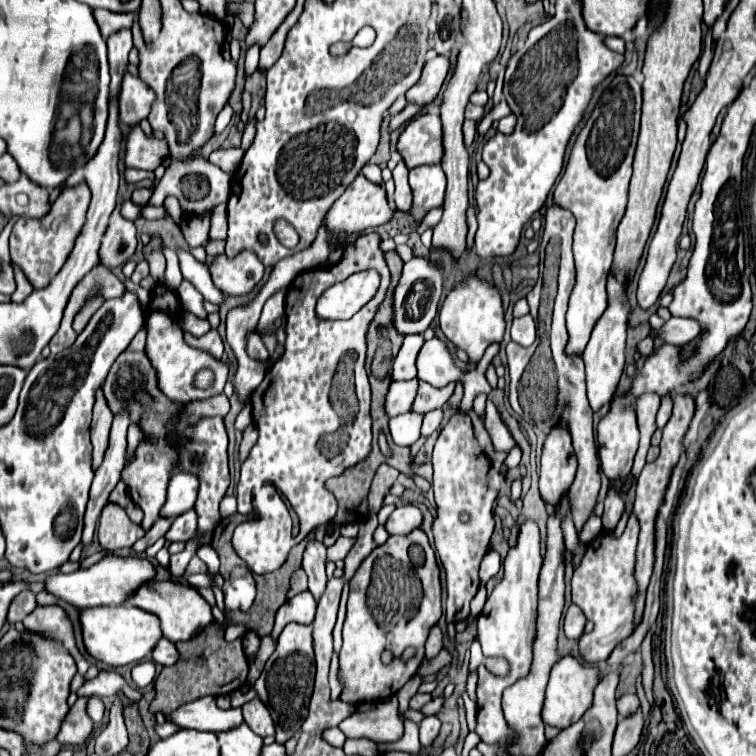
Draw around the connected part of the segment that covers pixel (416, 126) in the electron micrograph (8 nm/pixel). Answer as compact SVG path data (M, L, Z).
M436 113L416 115L402 131L398 139L398 151L406 165L438 165L442 161L442 125Z

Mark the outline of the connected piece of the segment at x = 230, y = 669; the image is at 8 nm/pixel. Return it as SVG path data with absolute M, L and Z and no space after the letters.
M212 623L210 627L200 631L198 637L186 643L176 643L176 647L180 649L178 663L174 667L164 667L156 679L156 697L150 703L152 715L162 713L168 719L168 713L176 711L188 701L200 699L204 695L230 695L244 685L248 675L248 661L244 655L242 638L226 643L224 631L218 623Z

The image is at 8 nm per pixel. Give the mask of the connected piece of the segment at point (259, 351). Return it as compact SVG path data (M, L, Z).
M256 331L248 333L248 337L246 337L246 353L256 361L268 361L268 357L270 357L268 349L262 343L262 337Z

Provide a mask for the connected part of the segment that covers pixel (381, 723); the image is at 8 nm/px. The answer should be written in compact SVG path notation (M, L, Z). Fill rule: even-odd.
M398 697L380 701L374 711L354 713L338 727L347 738L366 737L376 743L396 743L404 735L404 725L398 717Z

